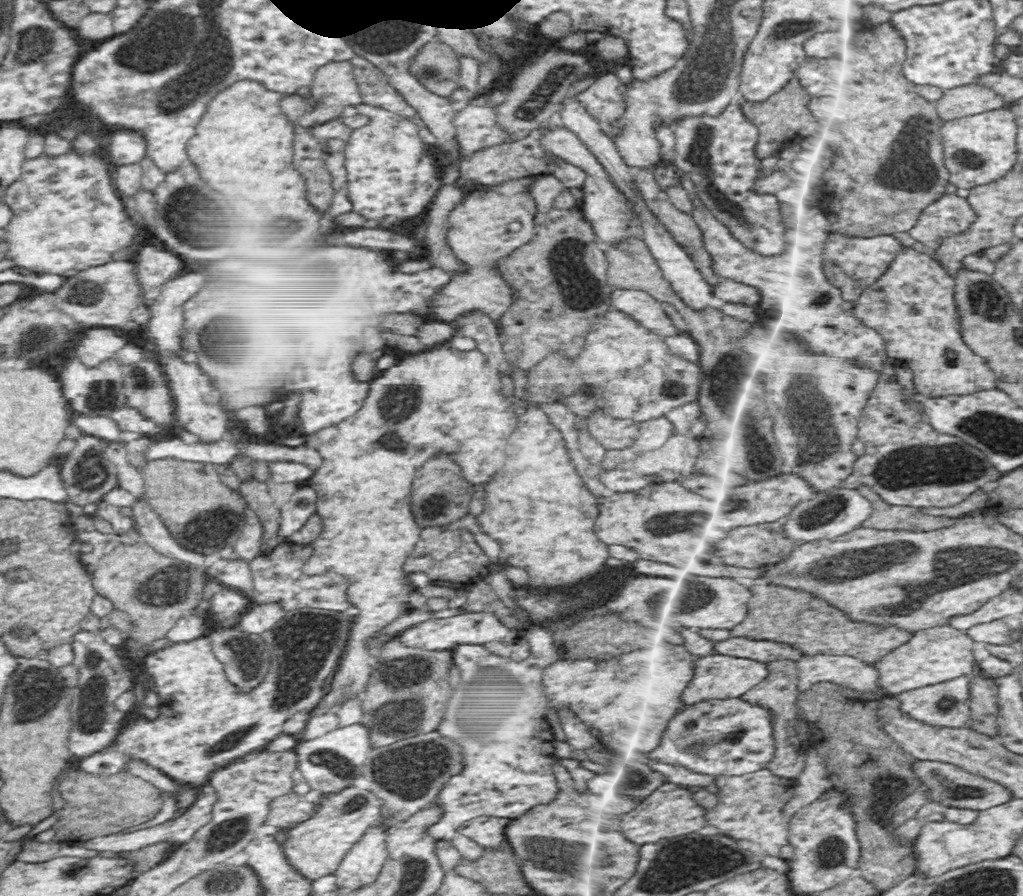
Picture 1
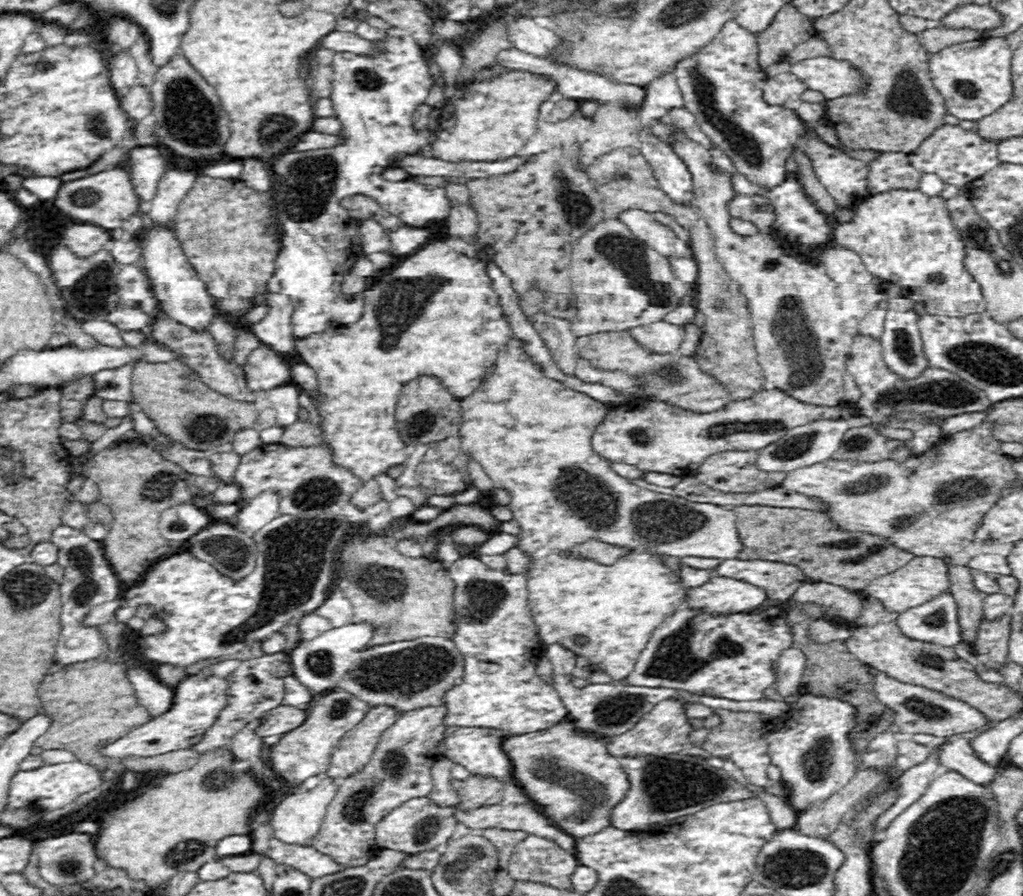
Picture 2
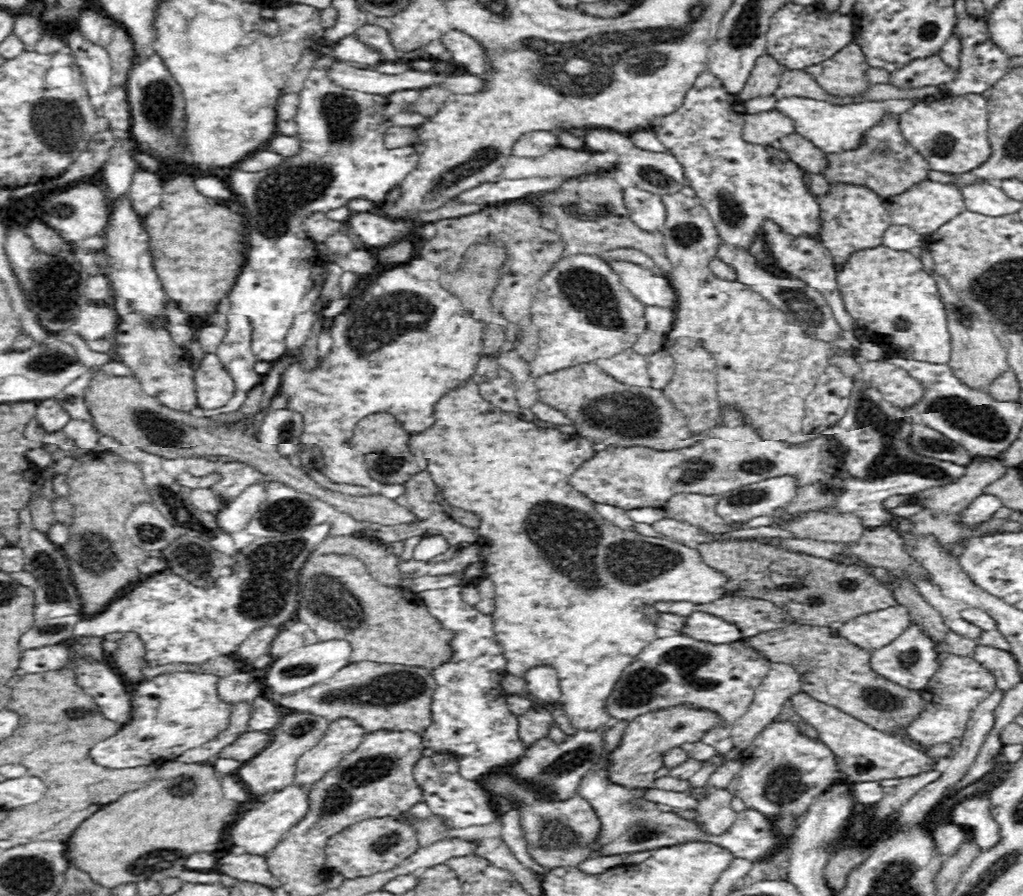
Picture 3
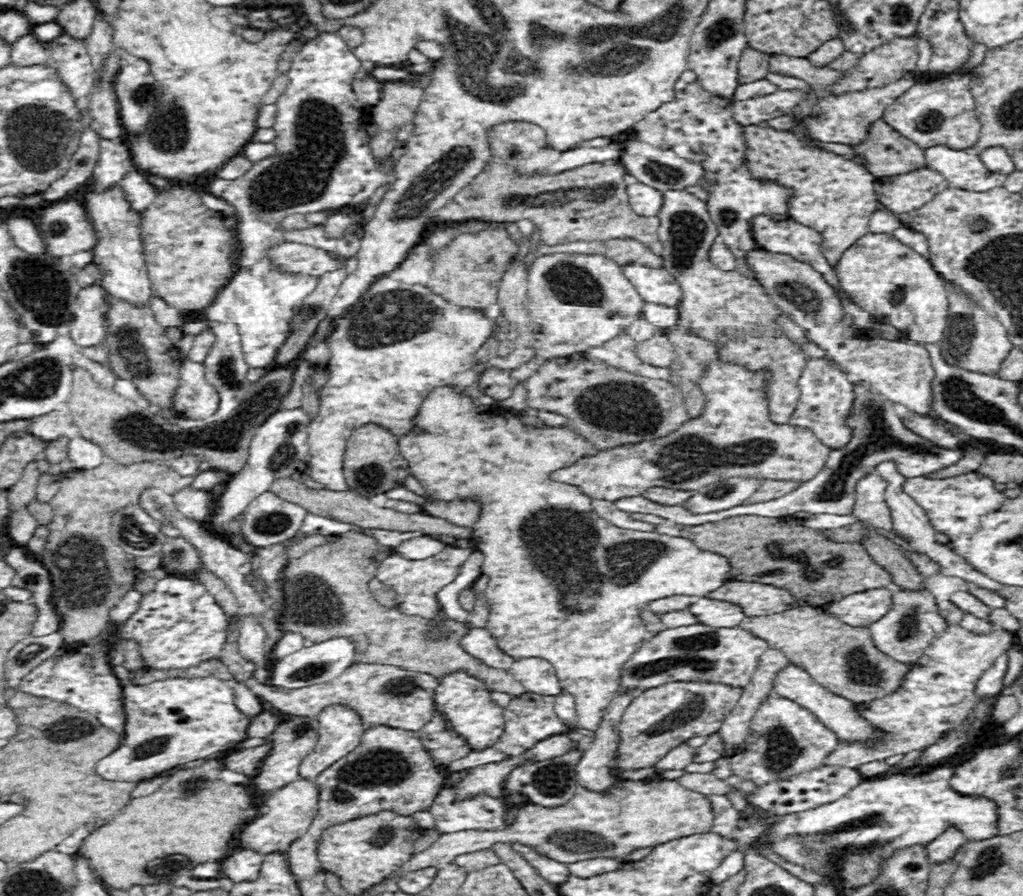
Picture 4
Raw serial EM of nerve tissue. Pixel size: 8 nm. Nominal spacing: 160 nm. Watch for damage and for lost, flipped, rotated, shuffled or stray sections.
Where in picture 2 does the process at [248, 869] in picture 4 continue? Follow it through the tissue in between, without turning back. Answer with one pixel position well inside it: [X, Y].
[308, 861]

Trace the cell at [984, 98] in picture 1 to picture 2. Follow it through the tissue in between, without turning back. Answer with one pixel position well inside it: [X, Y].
[934, 40]

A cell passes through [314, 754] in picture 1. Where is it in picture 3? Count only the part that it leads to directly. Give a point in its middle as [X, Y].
[302, 668]

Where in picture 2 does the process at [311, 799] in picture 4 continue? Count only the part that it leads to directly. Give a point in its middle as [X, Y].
[298, 820]

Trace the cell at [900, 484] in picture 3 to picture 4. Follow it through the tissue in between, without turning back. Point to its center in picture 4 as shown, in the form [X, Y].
[879, 436]

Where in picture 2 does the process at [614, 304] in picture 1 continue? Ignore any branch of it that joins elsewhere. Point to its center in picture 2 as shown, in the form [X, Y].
[648, 229]

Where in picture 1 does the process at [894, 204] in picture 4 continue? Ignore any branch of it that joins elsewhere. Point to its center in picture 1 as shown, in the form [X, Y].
[949, 216]

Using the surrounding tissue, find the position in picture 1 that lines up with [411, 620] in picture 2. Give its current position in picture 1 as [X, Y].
[423, 709]

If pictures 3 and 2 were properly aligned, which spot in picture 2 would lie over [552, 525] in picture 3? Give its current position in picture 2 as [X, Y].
[579, 489]

